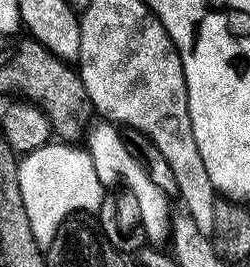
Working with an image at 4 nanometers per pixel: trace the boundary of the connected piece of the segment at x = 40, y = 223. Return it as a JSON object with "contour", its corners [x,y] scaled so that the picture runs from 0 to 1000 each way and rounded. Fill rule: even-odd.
{"contour":[[[200,536],[140,573],[112,573],[76,607],[76,670],[100,779],[116,790],[120,831],[132,843],[132,873],[176,940],[200,933],[220,906],[228,865],[256,828],[304,805],[392,801],[396,779],[412,772],[420,700],[404,670],[388,670],[388,625],[372,625],[360,569],[344,554],[304,551],[284,536]]]}

